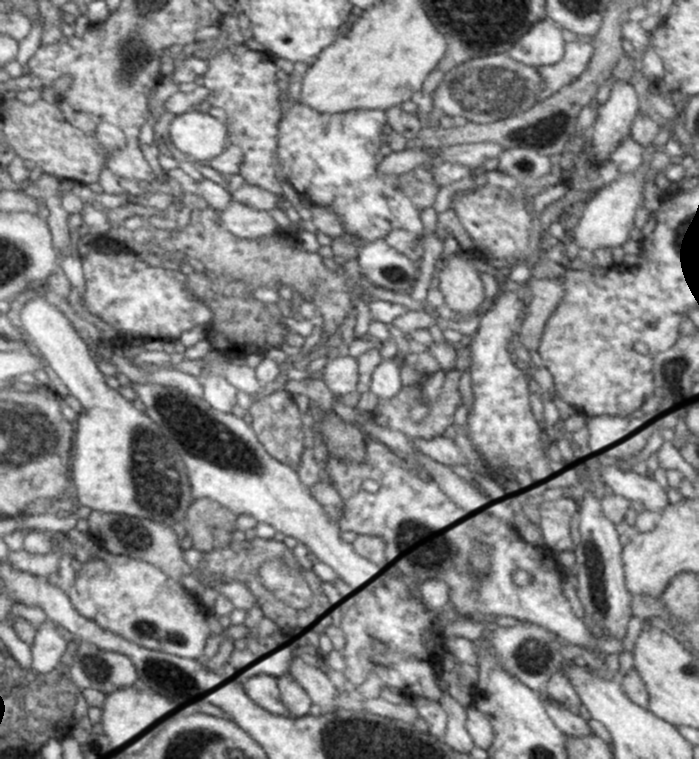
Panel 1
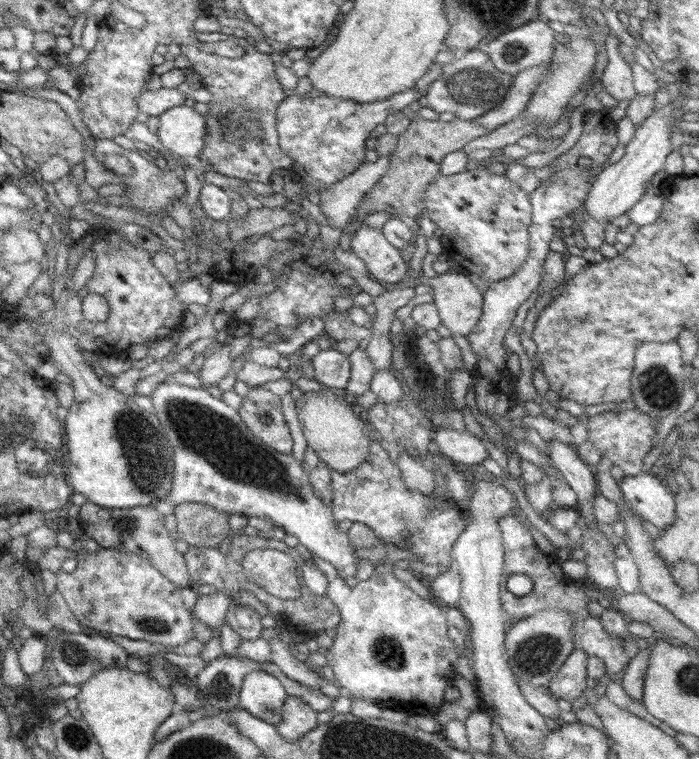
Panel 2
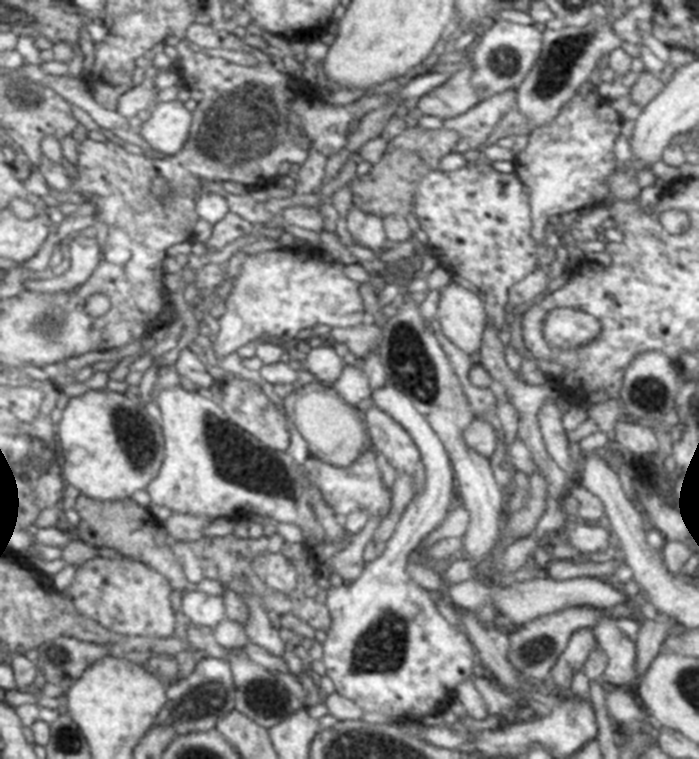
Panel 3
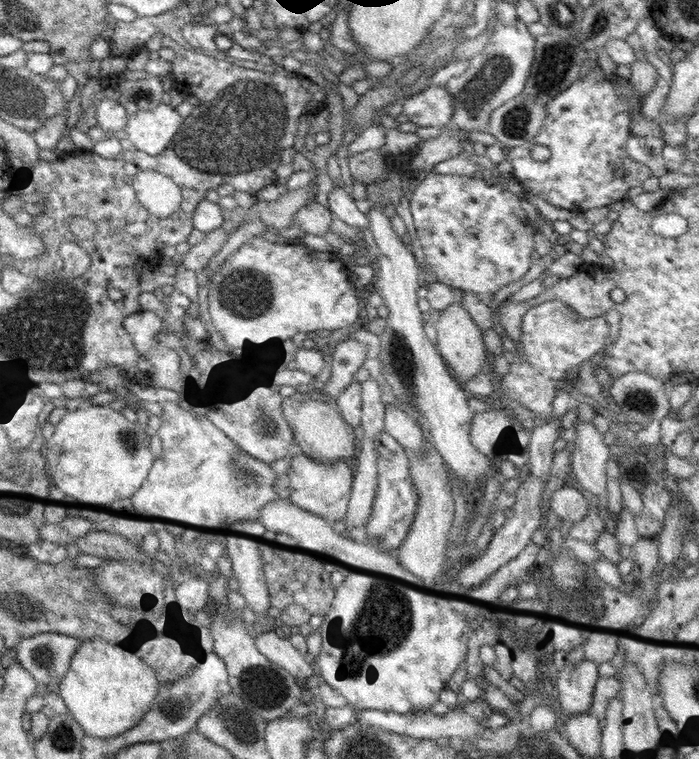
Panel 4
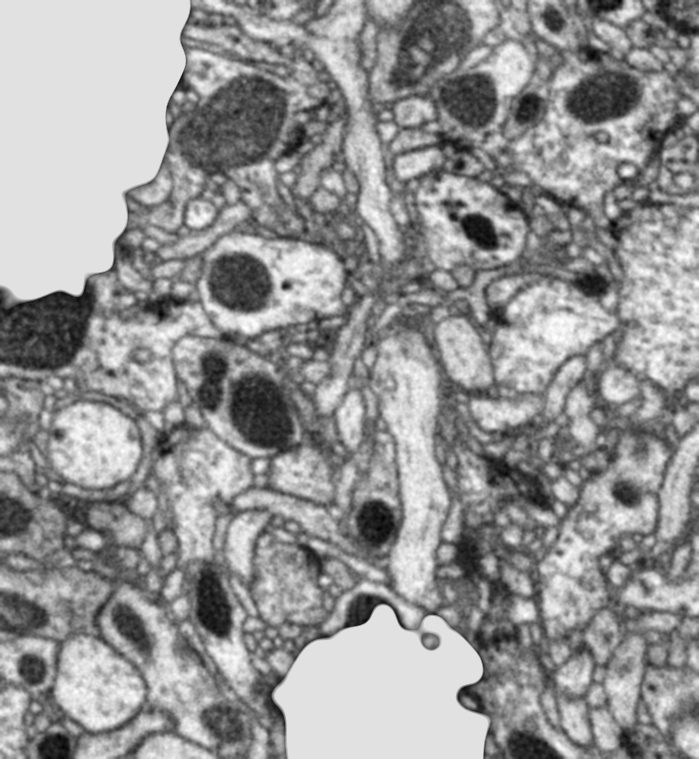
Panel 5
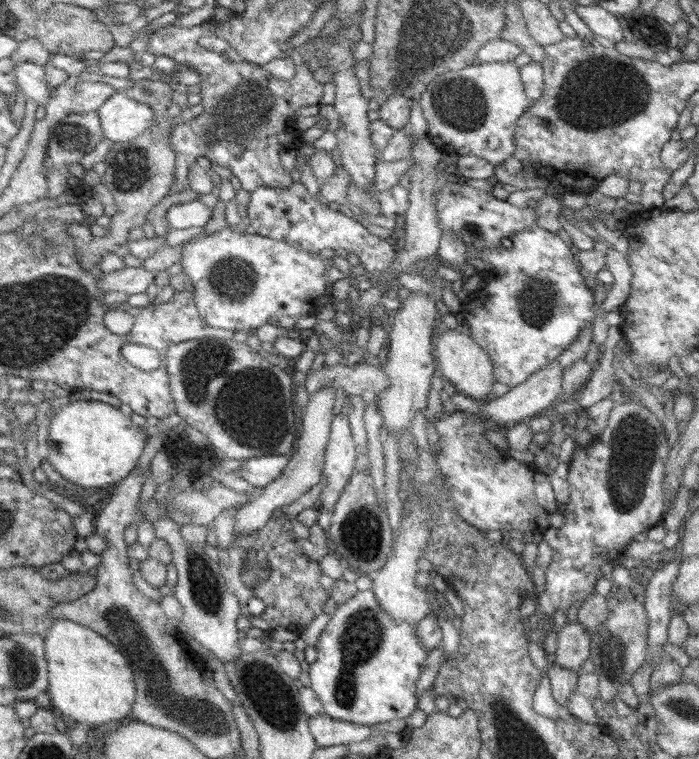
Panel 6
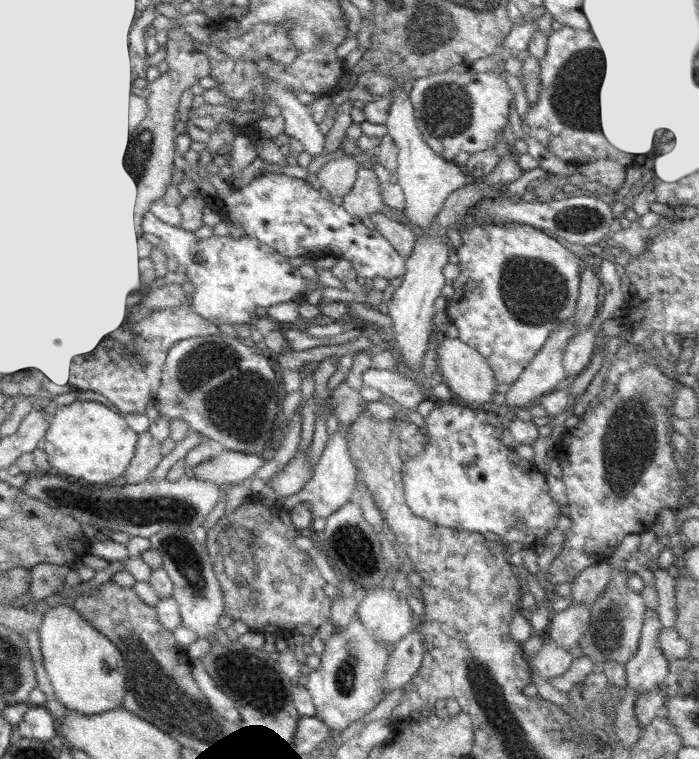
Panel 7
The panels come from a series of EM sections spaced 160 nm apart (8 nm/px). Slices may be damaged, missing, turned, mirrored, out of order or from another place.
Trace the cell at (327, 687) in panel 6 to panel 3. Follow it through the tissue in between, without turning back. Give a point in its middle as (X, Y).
(387, 649)

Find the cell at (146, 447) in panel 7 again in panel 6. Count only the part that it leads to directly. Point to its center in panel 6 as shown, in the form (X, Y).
(174, 689)

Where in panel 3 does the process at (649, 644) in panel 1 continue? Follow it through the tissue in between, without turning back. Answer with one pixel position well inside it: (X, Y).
(680, 693)

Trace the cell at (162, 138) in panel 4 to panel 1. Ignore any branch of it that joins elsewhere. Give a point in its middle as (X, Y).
(198, 136)

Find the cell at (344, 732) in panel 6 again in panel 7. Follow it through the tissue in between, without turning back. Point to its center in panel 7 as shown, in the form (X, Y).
(310, 733)

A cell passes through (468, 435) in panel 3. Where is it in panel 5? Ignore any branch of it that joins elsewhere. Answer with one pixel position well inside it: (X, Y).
(494, 415)

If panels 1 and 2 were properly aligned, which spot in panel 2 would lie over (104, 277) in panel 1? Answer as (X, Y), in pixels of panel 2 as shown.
(102, 274)

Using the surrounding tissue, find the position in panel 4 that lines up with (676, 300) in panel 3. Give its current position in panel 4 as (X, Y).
(675, 303)

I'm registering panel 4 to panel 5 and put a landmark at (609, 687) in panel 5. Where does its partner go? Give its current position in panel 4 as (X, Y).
(611, 676)

